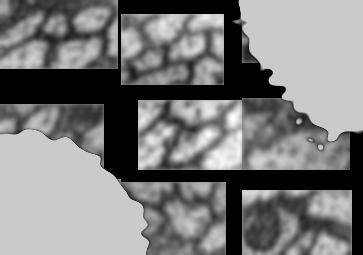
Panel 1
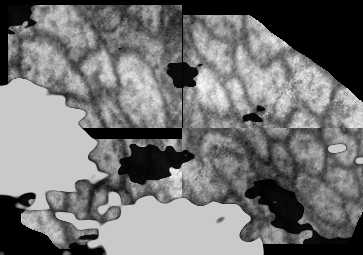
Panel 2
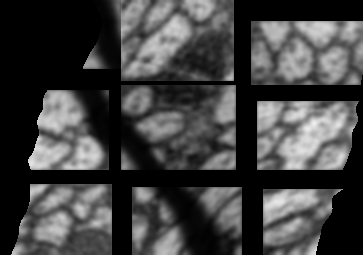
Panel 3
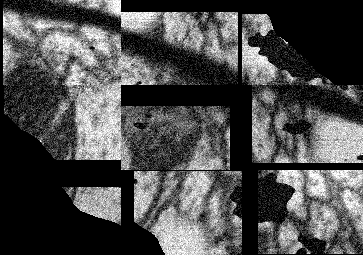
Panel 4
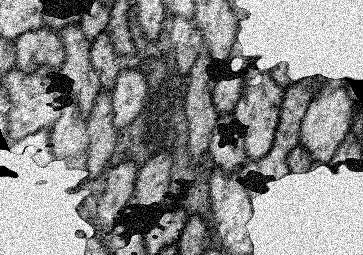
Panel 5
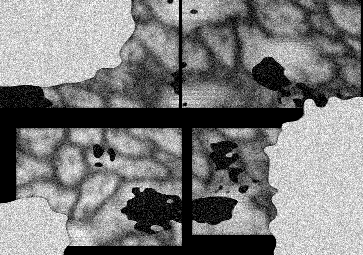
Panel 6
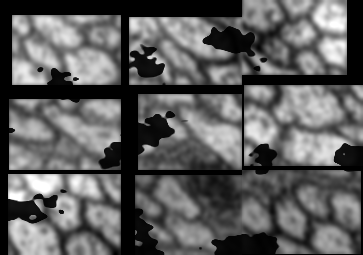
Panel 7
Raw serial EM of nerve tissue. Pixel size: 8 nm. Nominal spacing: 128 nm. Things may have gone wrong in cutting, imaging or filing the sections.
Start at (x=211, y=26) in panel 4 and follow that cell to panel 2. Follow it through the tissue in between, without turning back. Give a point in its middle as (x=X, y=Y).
(x=97, y=66)

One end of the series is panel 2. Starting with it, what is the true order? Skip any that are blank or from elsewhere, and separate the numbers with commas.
2, 7, 5, 6, 1, 3, 4

